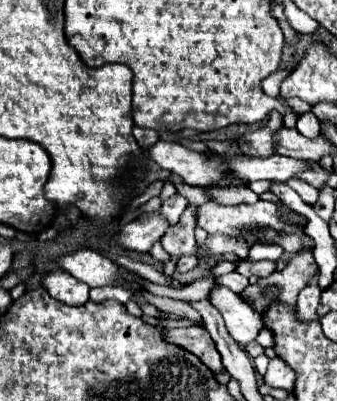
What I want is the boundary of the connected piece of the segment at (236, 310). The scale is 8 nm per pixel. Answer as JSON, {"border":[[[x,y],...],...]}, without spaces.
{"border":[[[217,283],[209,293],[209,301],[217,311],[221,311],[229,335],[241,347],[245,347],[249,341],[255,341],[257,333],[265,327],[261,313],[249,309],[249,305],[225,285]]]}

